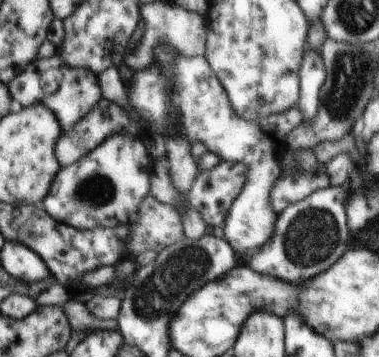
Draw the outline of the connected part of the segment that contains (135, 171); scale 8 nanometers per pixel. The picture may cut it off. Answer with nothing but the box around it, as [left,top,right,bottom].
[41,133,153,230]

